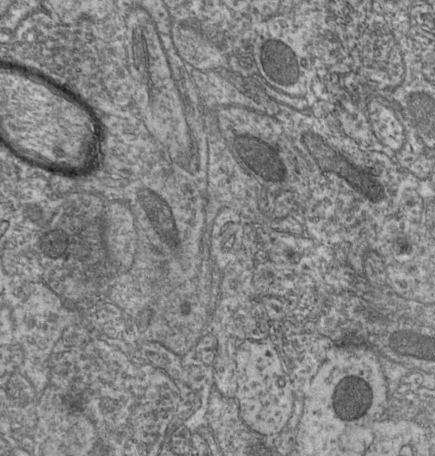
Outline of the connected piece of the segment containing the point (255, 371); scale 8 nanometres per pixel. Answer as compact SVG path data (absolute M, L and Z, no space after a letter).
M247 340L240 344L236 353L235 380L233 397L244 423L262 436L277 436L292 415L295 396L290 376L270 340Z

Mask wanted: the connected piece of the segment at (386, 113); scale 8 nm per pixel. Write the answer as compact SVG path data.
M371 97L367 115L378 140L396 157L404 145L405 130L395 112L380 97Z

